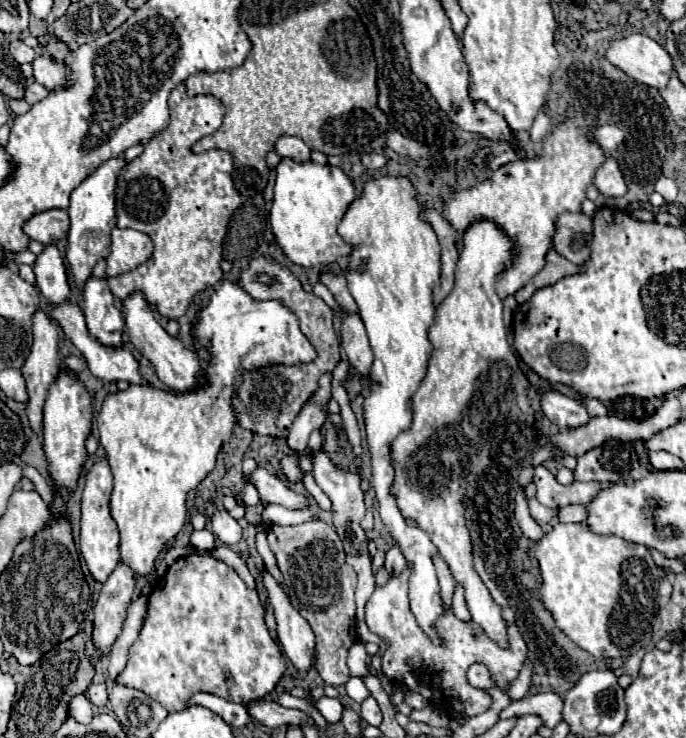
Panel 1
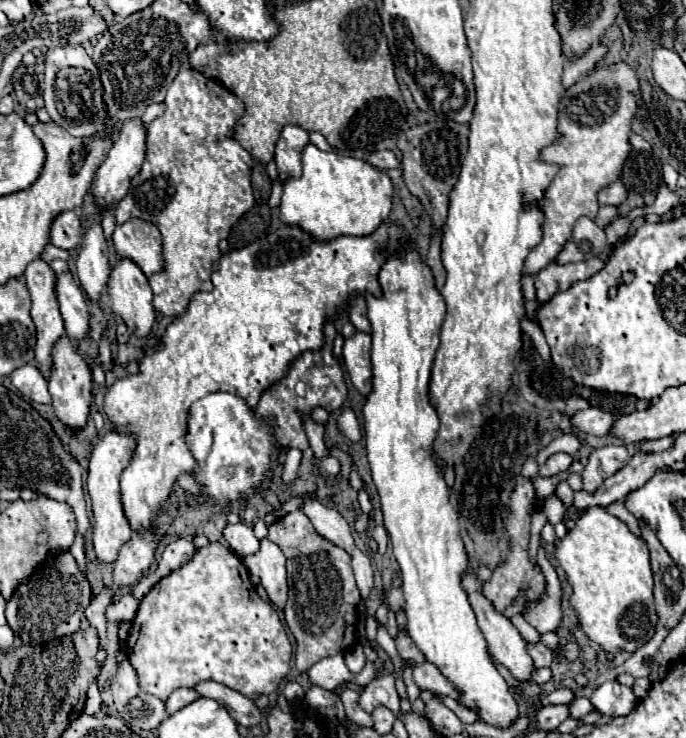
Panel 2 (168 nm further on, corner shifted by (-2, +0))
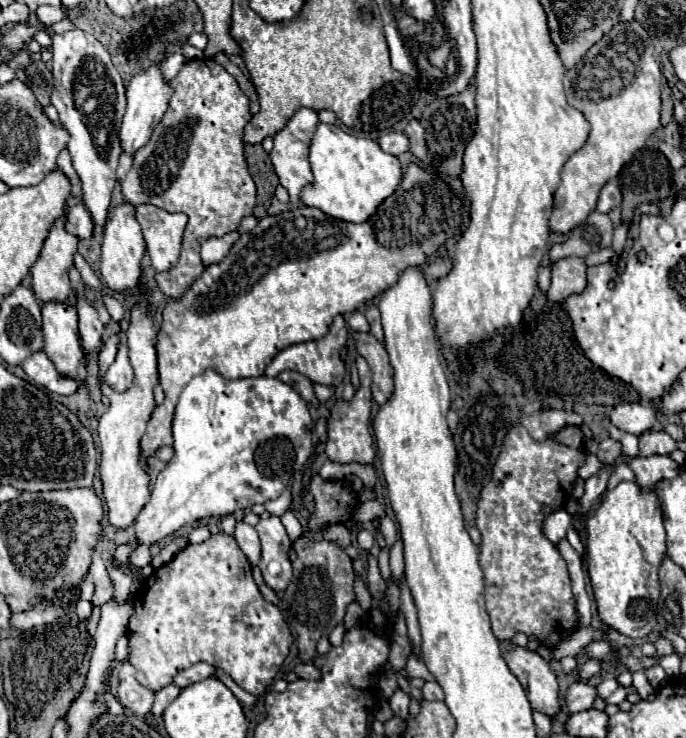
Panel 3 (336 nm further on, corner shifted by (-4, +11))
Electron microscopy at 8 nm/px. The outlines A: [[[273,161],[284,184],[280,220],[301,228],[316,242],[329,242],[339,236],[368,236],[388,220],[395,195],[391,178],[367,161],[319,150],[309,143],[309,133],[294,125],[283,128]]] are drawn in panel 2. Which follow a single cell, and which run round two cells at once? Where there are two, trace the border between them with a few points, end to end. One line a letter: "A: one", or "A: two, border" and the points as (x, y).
A: two, border (309, 143), (301, 152), (300, 173), (283, 180)

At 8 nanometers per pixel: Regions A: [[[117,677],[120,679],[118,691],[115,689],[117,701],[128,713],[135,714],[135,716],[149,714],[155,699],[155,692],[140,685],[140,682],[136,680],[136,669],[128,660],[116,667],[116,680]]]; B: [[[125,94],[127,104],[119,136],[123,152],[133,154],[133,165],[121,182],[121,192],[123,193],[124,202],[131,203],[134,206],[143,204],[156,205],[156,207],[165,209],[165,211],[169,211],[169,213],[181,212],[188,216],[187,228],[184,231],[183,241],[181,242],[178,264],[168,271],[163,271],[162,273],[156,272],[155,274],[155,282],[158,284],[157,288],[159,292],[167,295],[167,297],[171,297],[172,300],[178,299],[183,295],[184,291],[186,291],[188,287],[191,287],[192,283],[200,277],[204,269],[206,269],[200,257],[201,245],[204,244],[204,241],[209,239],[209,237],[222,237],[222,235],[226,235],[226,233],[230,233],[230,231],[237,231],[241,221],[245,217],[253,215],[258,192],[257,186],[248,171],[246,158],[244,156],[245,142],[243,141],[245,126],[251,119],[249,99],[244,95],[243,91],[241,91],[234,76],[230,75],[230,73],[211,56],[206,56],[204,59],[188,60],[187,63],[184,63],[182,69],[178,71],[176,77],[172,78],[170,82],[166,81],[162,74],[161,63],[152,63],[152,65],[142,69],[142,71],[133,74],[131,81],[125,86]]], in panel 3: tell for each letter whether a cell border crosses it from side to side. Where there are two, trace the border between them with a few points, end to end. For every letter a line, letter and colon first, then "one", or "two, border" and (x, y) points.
A: one
B: two, border (169, 82), (173, 93), (169, 98), (167, 108), (153, 127), (148, 140), (132, 153)

